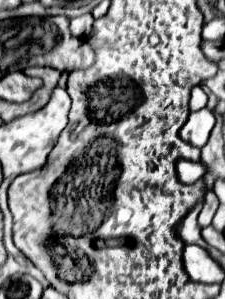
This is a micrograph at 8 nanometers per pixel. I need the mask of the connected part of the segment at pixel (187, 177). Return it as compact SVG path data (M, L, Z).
M179 160L177 162L177 174L185 184L197 182L203 174L207 174L207 166L199 160L199 162L191 162L191 160Z

